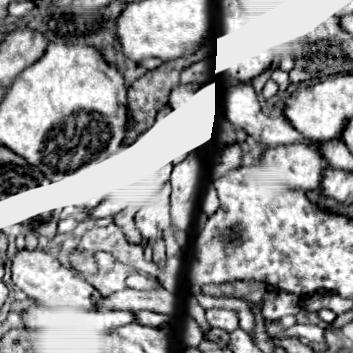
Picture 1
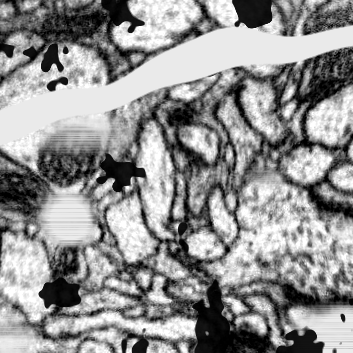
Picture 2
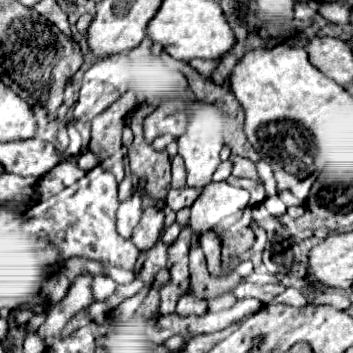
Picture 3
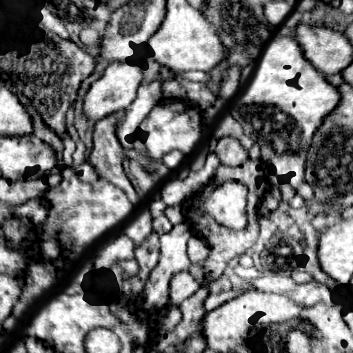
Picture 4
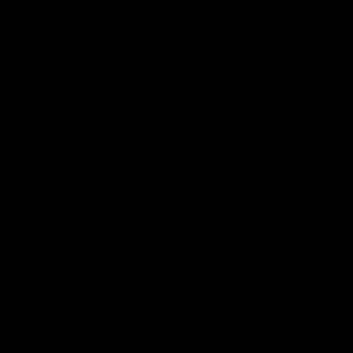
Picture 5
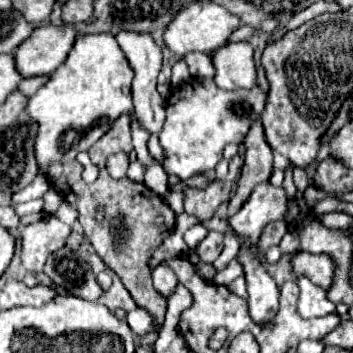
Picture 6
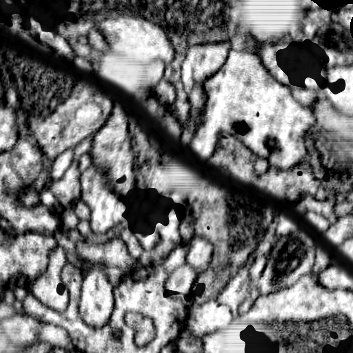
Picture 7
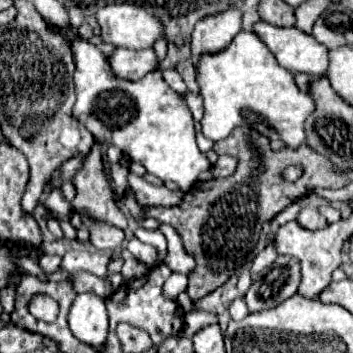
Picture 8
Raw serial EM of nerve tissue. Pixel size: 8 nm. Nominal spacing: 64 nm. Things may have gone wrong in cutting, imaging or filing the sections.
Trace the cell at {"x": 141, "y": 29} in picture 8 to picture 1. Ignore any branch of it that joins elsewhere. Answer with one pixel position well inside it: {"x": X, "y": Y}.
{"x": 167, "y": 27}

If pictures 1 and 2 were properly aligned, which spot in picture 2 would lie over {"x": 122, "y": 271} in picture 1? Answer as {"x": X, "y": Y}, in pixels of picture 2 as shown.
{"x": 100, "y": 270}

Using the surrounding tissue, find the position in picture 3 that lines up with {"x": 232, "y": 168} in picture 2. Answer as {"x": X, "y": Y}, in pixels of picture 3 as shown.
{"x": 125, "y": 146}

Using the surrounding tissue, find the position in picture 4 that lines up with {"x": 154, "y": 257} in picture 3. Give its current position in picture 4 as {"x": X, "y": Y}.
{"x": 150, "y": 242}

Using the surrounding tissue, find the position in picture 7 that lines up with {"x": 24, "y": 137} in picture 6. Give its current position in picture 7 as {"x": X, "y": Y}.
{"x": 323, "y": 148}

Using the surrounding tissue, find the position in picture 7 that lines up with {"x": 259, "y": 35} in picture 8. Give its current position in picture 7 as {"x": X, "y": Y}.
{"x": 250, "y": 54}

